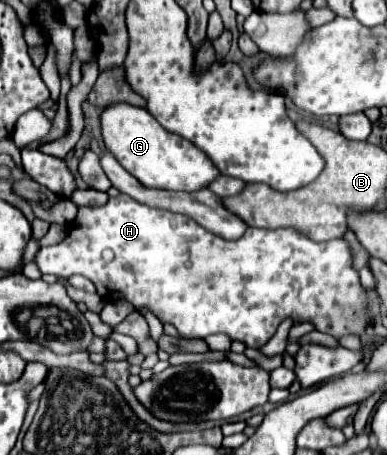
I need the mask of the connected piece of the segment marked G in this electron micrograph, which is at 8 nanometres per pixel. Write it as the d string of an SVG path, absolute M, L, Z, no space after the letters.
M112 104L100 116L102 140L106 148L116 156L116 160L146 188L156 190L176 190L176 192L198 192L208 188L220 172L206 158L204 152L190 146L188 140L164 130L158 120L144 108L130 104Z

